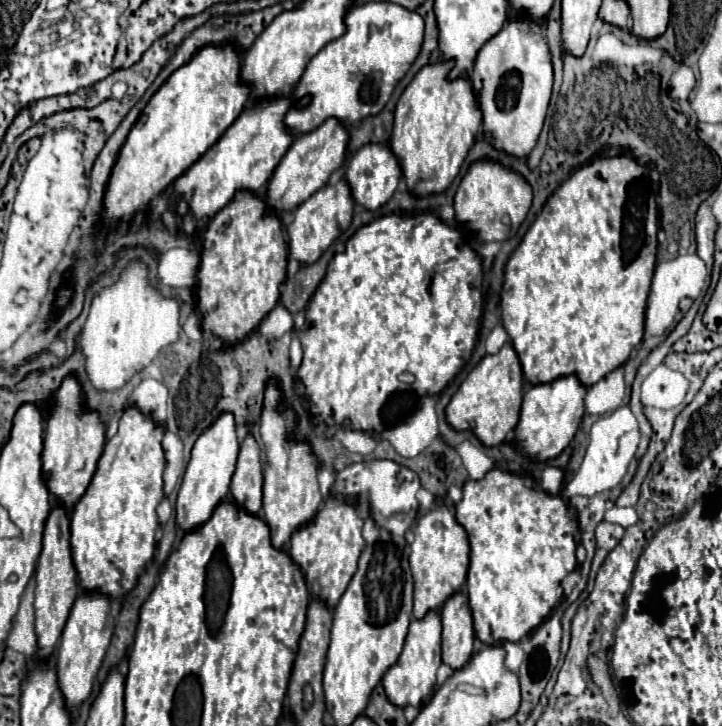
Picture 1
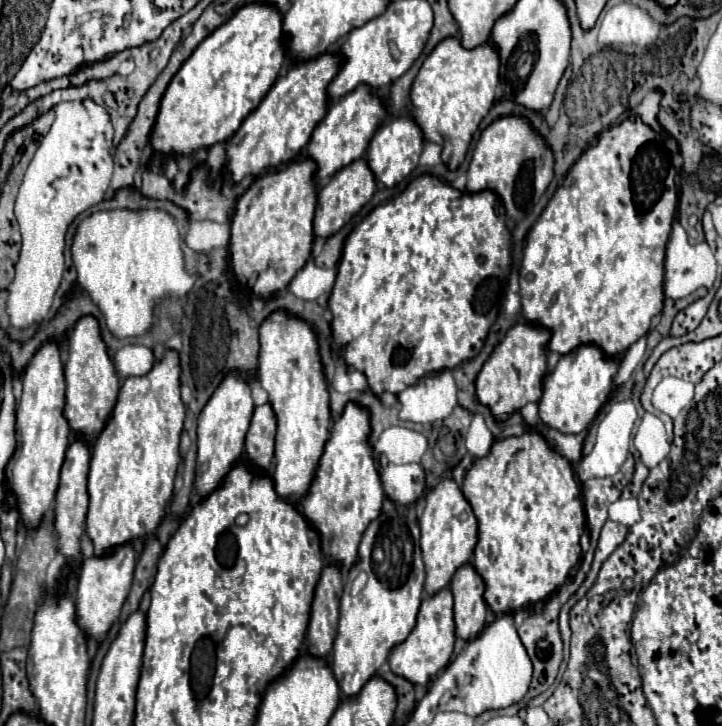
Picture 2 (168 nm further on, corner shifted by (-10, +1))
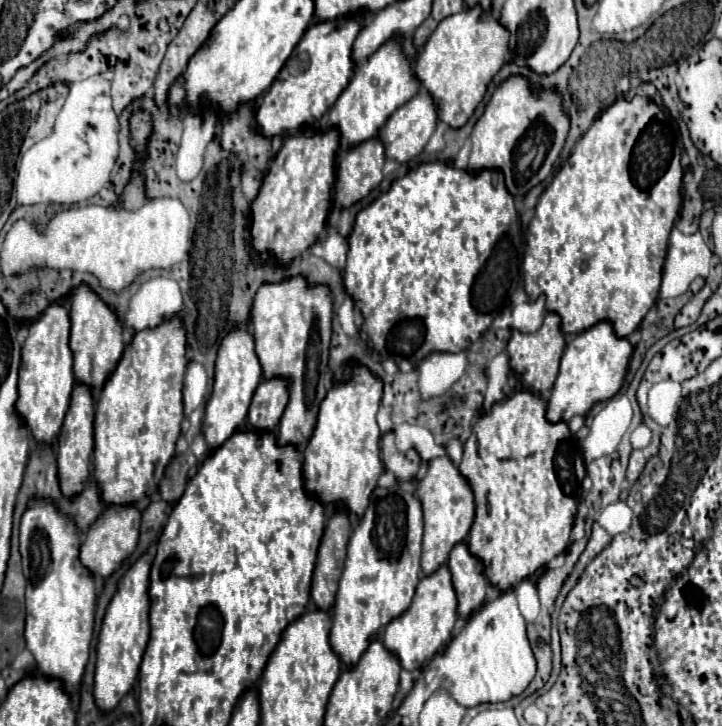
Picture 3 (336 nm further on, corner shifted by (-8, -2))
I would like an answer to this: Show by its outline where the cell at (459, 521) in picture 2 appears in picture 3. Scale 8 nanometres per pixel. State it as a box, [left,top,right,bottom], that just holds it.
[418,457,474,575]

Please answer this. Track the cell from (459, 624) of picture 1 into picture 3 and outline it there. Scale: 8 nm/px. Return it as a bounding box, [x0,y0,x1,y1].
[448,543,488,619]

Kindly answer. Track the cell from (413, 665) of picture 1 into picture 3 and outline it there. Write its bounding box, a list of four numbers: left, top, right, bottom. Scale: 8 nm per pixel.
[382,565,456,669]

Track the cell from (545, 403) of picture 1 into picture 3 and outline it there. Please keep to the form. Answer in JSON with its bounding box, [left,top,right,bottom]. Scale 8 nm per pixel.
[546,321,632,423]

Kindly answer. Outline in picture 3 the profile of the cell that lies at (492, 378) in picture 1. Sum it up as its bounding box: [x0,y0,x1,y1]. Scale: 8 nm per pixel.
[506,313,564,393]

